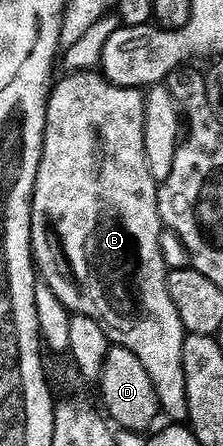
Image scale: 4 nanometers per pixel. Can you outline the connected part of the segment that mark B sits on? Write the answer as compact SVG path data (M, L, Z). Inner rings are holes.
M70 71L60 81L51 84L46 98L46 118L44 119L44 139L40 167L36 171L36 183L30 208L30 252L34 254L34 267L41 284L46 285L60 299L60 303L71 314L79 313L92 319L104 331L107 342L128 347L136 359L140 359L148 379L156 387L156 399L161 416L170 423L182 423L188 418L188 399L184 391L184 367L182 366L182 348L187 332L182 328L180 315L176 315L176 306L168 295L166 274L168 268L161 257L160 239L164 232L162 220L158 218L158 185L151 174L151 165L147 163L144 145L145 99L141 88L129 89L123 85L114 85L98 71Z

